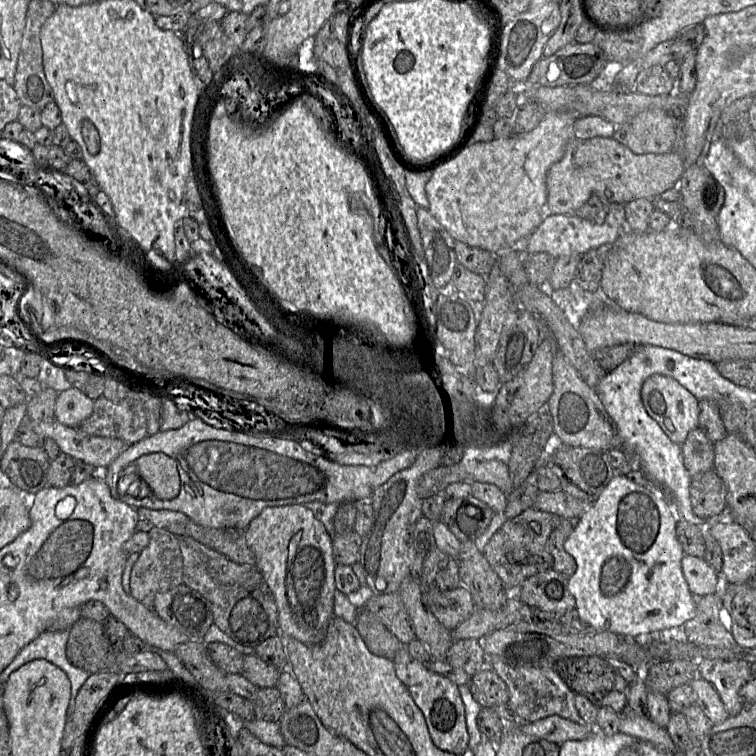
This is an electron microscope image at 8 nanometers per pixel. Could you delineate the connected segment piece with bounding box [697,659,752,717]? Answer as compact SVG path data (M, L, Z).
M707 659L697 662L698 677L711 683L720 696L729 717L745 707L739 691L751 680L750 664L743 660Z

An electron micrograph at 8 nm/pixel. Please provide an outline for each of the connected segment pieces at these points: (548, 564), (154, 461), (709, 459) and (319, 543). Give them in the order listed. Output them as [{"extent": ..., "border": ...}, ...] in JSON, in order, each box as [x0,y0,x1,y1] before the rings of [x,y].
[{"extent":[483,507,561,592],"border":[[[531,507],[508,519],[489,539],[483,555],[509,592],[515,592],[527,578],[552,568],[553,557],[547,550],[547,542],[561,521],[555,514]]]},{"extent":[134,452,180,501],"border":[[[163,452],[140,456],[134,461],[138,476],[147,483],[147,491],[155,499],[169,501],[180,490],[180,477],[175,461]]]},{"extent":[681,427,714,476],"border":[[[700,427],[689,432],[681,449],[684,465],[691,476],[714,468],[713,444]]]},{"extent":[244,504,336,645],"border":[[[303,504],[264,508],[244,530],[247,546],[255,556],[255,566],[263,575],[278,608],[279,635],[293,638],[307,645],[320,643],[334,616],[336,563],[333,558],[332,538],[325,526]]]}]

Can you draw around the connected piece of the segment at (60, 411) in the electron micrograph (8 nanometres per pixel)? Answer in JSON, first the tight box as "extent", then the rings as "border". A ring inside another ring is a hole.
{"extent":[54,388,94,428],"border":[[[77,388],[59,392],[56,399],[54,418],[61,424],[77,428],[90,417],[94,400]]]}

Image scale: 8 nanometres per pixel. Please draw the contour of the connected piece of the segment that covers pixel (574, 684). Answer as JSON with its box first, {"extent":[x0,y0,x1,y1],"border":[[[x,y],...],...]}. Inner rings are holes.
{"extent":[551,656,629,714],"border":[[[575,656],[556,660],[551,668],[575,694],[586,697],[597,709],[610,708],[622,714],[627,709],[629,683],[619,670],[609,663],[611,657]]]}

